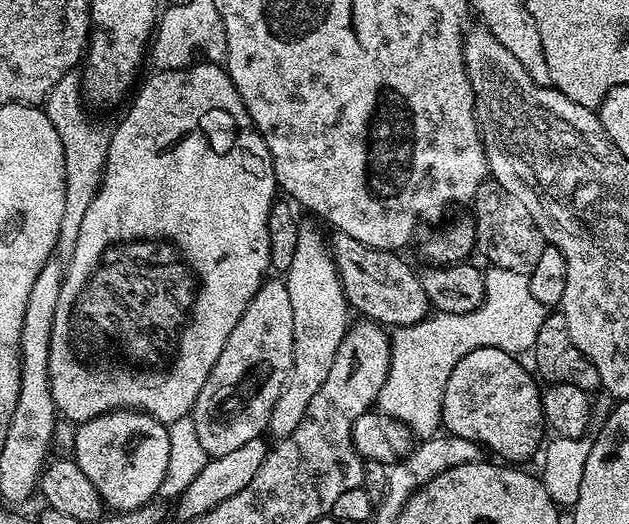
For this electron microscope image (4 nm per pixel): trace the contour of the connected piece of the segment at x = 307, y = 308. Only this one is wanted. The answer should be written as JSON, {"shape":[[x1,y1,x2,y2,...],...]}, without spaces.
{"shape":[[302,227,299,246,295,246,295,258,283,279,287,294,291,294,291,318,295,318,295,334,291,370,287,374,287,382,283,382,283,390,279,390,279,398,275,398,267,429,274,441,287,438,291,430,303,422,307,406,311,406,311,398,315,398,319,386,323,386,327,379,331,362,335,362,335,350,339,350,339,342,343,342,351,323,351,309,343,294,333,253,319,229]]}

